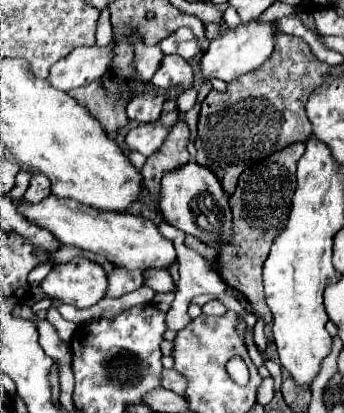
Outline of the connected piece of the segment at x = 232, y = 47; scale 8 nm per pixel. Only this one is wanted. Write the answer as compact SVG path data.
M225 22L219 24L223 30L223 36L219 40L213 40L209 44L209 50L203 54L201 62L199 62L199 72L203 80L223 80L223 82L235 82L241 74L247 74L249 70L255 70L257 66L261 66L273 52L273 38L275 38L275 26L273 22L247 22L241 24L239 28L231 30Z

